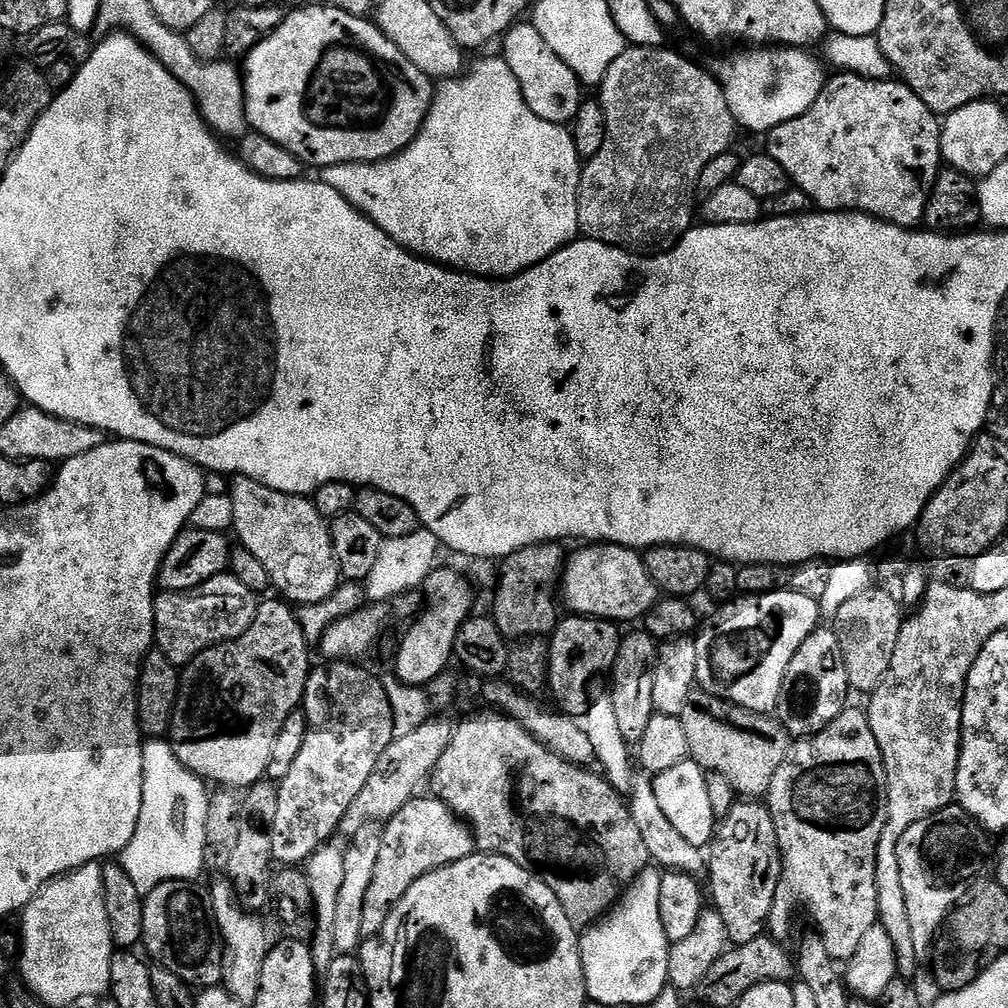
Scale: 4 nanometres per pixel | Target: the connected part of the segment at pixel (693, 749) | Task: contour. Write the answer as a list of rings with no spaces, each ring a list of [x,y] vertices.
[[[693,690],[680,721],[690,742],[689,757],[698,767],[705,773],[722,774],[737,797],[767,797],[770,782],[790,747],[789,734],[775,715],[751,712],[703,690]]]

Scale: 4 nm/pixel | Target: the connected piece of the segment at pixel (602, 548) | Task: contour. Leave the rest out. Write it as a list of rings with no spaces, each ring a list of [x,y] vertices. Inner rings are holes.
[[[593,543],[591,546],[580,546],[576,553],[567,557],[562,573],[562,604],[568,607],[569,613],[577,616],[593,616],[595,620],[639,621],[656,605],[658,589],[644,565],[644,557],[635,548],[623,548],[617,544]]]

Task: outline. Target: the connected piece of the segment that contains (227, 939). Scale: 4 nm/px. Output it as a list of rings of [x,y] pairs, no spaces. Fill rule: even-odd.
[[[220,878],[216,885],[210,888],[212,913],[216,916],[216,928],[224,942],[224,957],[222,958],[222,978],[224,991],[231,994],[242,1006],[255,1005],[258,998],[258,985],[262,982],[262,962],[266,962],[266,954],[270,947],[268,932],[260,921],[259,915],[245,910],[236,897],[236,887],[231,880]]]

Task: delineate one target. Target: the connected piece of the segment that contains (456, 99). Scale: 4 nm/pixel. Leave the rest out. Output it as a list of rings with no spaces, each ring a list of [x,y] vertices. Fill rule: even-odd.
[[[504,59],[480,60],[471,68],[435,89],[420,135],[397,156],[374,164],[335,164],[319,169],[318,175],[409,252],[473,276],[518,276],[581,235],[578,190],[582,158],[567,127],[538,118],[526,106],[518,78]]]

